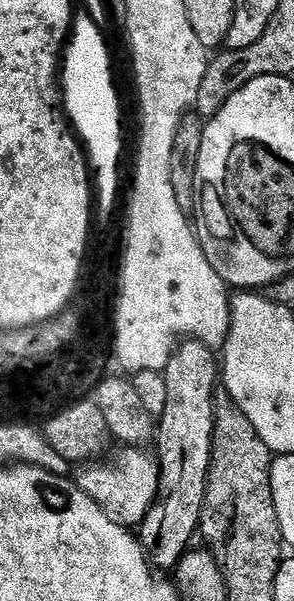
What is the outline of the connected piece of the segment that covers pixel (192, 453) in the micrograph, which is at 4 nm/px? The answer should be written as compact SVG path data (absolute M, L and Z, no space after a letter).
M186 339L175 348L173 356L170 357L170 362L166 364L164 376L166 378L166 386L168 387L168 403L166 404L166 410L160 414L160 426L156 439L157 444L160 443L159 449L156 449L156 456L160 466L161 496L155 501L154 506L150 508L145 520L142 521L140 526L140 540L142 546L146 548L146 556L150 558L150 564L155 570L170 569L170 571L174 571L177 570L179 561L186 556L188 550L191 548L190 540L193 539L194 533L196 537L196 534L199 532L202 524L202 514L206 512L206 488L210 482L210 464L214 458L214 418L216 416L216 410L214 410L214 392L220 389L220 361L216 356L215 350L210 349L203 341Z

